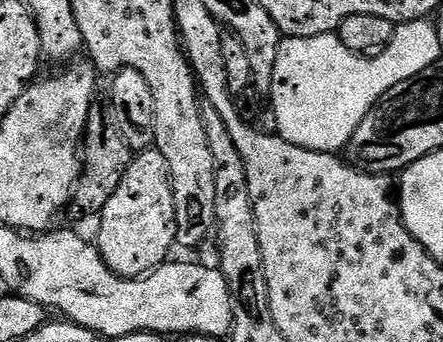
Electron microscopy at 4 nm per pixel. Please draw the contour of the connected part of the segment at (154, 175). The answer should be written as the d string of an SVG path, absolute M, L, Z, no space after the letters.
M156 146L134 155L131 166L127 166L127 174L123 174L123 182L119 182L119 190L115 190L107 206L103 206L99 220L101 225L97 228L95 243L103 262L115 275L126 278L148 276L153 269L170 259L169 251L174 251L177 242L175 198L169 181L167 158L163 158L163 154Z

